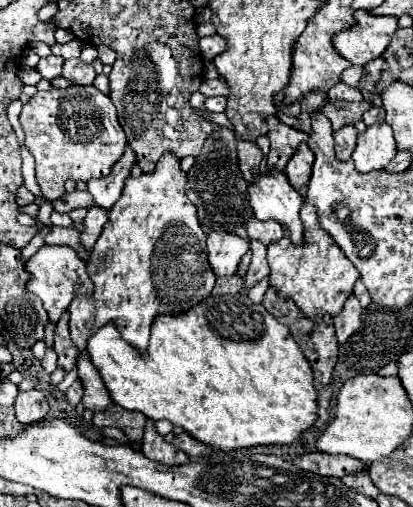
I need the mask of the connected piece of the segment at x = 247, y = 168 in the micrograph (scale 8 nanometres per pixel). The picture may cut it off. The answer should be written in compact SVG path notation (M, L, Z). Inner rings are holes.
M240 140L236 142L238 148L238 162L240 162L240 170L246 178L246 182L250 182L252 172L260 168L260 160L262 160L262 150L258 148L256 142L248 142L248 140Z

